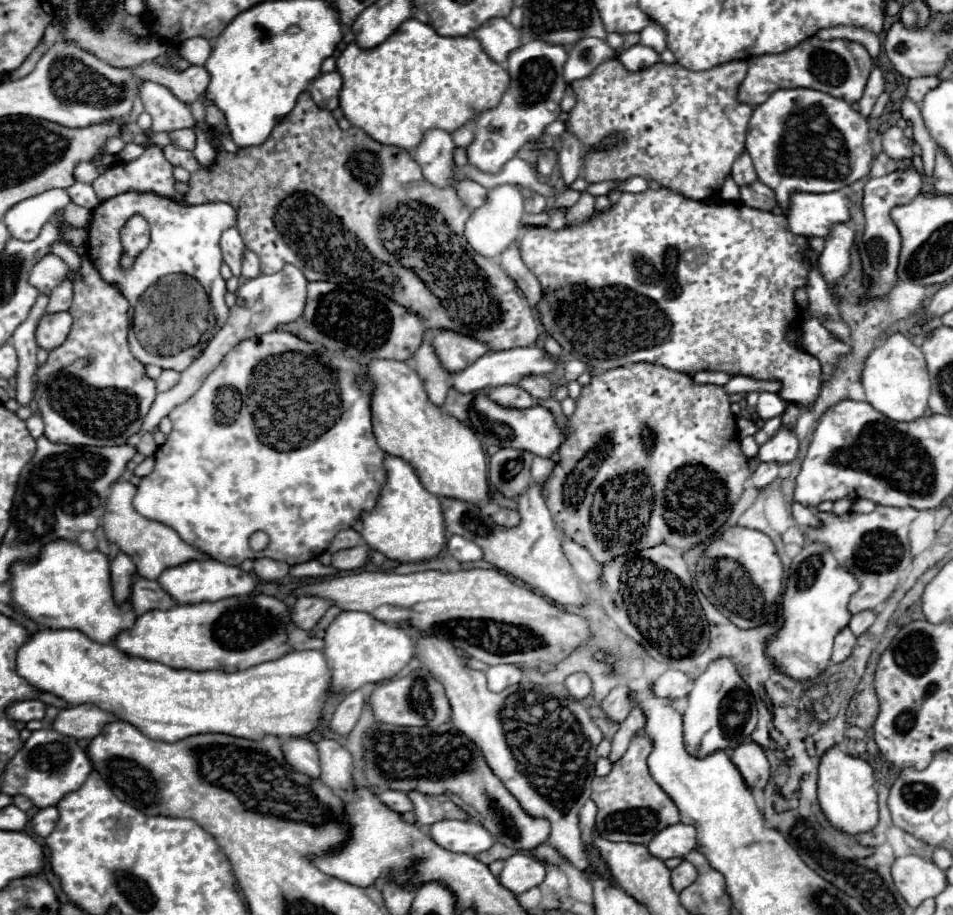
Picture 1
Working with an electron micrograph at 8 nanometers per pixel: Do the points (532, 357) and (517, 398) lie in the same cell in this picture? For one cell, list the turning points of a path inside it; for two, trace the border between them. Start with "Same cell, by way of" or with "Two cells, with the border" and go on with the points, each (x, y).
Two cells, with the border (486, 392), (487, 390), (489, 390), (489, 388), (494, 388), (497, 386), (517, 385)

